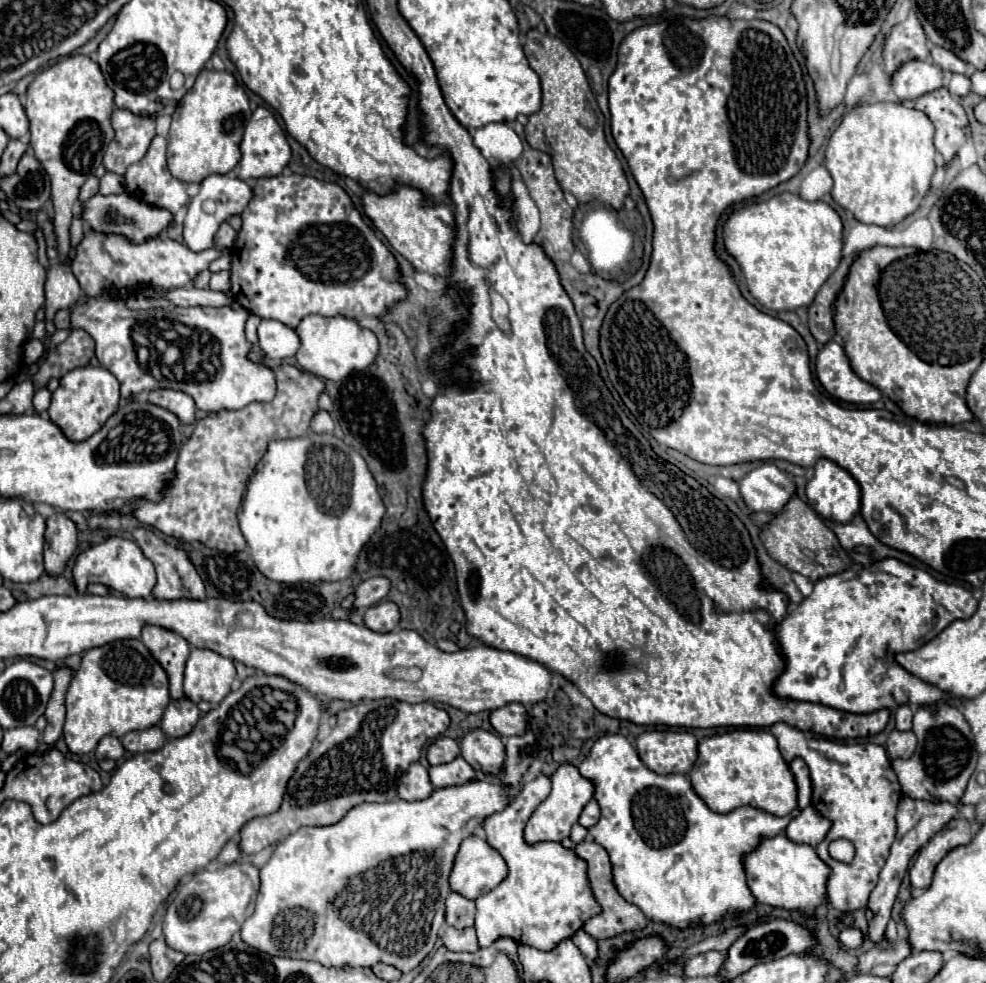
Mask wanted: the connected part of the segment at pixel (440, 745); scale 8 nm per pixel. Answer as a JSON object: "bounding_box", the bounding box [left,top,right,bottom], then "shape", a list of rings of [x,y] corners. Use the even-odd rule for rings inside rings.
{"bounding_box":[427,738,461,766],"shape":[[[439,738],[429,746],[427,760],[431,766],[437,766],[437,764],[447,764],[447,762],[455,760],[455,756],[459,756],[459,754],[461,754],[461,748],[459,748],[457,740]]]}

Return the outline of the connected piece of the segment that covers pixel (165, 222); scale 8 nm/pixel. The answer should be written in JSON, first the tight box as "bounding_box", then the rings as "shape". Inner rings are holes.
{"bounding_box":[81,194,175,244],"shape":[[[95,194],[89,200],[81,202],[81,218],[83,222],[99,234],[117,234],[125,236],[133,244],[143,244],[143,240],[151,240],[159,236],[165,228],[169,228],[175,222],[175,216],[171,212],[163,212],[163,208],[151,208],[149,204],[143,204],[143,200],[135,200],[133,196],[125,194]]]}

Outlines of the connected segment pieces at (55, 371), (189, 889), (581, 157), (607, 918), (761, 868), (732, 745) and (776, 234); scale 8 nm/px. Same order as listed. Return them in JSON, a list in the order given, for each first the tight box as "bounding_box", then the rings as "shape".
[{"bounding_box":[31,328,95,390],"shape":[[[83,328],[73,330],[65,342],[61,342],[53,352],[49,352],[47,360],[31,376],[35,390],[45,388],[51,378],[63,378],[73,368],[87,366],[93,356],[95,356],[95,340],[91,340],[91,336],[83,332]]]},{"bounding_box":[163,860,259,954],"shape":[[[247,860],[221,866],[217,870],[201,870],[185,878],[167,906],[163,920],[163,936],[167,946],[183,954],[203,954],[225,946],[249,916],[251,904],[259,890],[259,870]]]},{"bounding_box":[525,30,629,210],"shape":[[[539,30],[527,32],[525,56],[531,68],[539,74],[543,88],[543,106],[539,112],[531,114],[525,124],[525,138],[529,146],[551,154],[561,188],[571,192],[577,202],[589,204],[599,200],[605,206],[621,210],[625,198],[629,196],[629,184],[619,158],[605,140],[605,118],[579,60],[559,38],[541,34]]]},{"bounding_box":[575,838,647,938],"shape":[[[587,838],[583,840],[581,844],[575,846],[575,854],[579,858],[583,858],[589,866],[589,882],[591,882],[591,888],[593,888],[593,894],[597,898],[597,902],[601,904],[603,912],[599,916],[593,916],[585,922],[583,930],[587,934],[591,934],[593,938],[613,938],[613,936],[619,936],[623,932],[635,932],[635,930],[643,930],[647,926],[647,918],[643,916],[643,912],[635,906],[635,904],[629,904],[615,888],[615,882],[613,882],[613,876],[611,876],[611,860],[607,856],[607,850],[597,844],[595,840]]]},{"bounding_box":[745,834,831,916],"shape":[[[783,834],[761,840],[759,848],[745,856],[745,872],[747,884],[761,904],[785,910],[801,910],[807,916],[815,916],[827,900],[827,876],[831,874],[831,868],[819,858],[815,848],[809,844],[791,842]]]},{"bounding_box":[689,730,797,816],"shape":[[[733,730],[701,740],[699,758],[689,772],[689,780],[697,796],[719,814],[727,814],[739,806],[753,806],[775,816],[787,816],[797,808],[795,778],[769,730]]]},{"bounding_box":[725,194,843,310],"shape":[[[781,194],[767,202],[749,204],[733,212],[725,224],[725,246],[737,258],[747,278],[749,292],[753,298],[769,310],[797,310],[809,308],[815,300],[817,290],[839,266],[843,250],[843,222],[841,216],[825,202],[807,202],[795,194]]]}]

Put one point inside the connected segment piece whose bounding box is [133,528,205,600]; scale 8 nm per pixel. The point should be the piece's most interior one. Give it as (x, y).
(177, 578)

